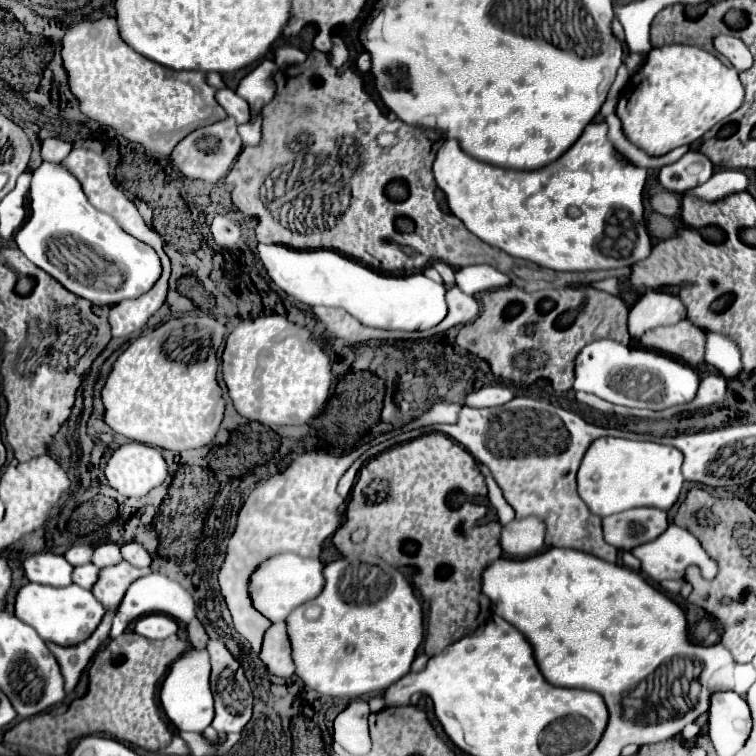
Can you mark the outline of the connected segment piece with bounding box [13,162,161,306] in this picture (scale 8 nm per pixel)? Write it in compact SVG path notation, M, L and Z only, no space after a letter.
M43 162L33 172L31 214L15 232L17 248L41 270L51 274L69 292L99 306L141 296L155 284L161 262L155 250L129 236L109 214L99 212L87 200L71 172L61 164Z

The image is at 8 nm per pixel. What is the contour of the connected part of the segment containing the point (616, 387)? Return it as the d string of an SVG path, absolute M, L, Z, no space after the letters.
M603 338L593 340L577 354L573 388L595 394L611 404L629 408L657 406L655 410L665 410L669 406L685 404L695 398L699 388L699 374L689 364L681 364L671 356Z

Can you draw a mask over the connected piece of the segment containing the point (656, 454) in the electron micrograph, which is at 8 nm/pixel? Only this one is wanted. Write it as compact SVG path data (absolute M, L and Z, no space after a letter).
M597 438L583 456L579 478L579 496L597 516L609 516L627 508L653 506L669 510L681 492L683 454L665 444L625 440L625 438Z

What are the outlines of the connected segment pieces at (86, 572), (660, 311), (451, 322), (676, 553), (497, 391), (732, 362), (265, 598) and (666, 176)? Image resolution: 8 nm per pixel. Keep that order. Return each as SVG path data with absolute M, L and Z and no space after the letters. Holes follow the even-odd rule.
M81 564L81 566L73 566L71 578L75 584L79 584L81 588L91 588L97 580L97 566L93 564Z
M647 292L643 294L629 312L629 334L639 338L643 332L653 326L675 324L685 314L685 306L677 296L663 292Z
M457 286L449 288L447 290L447 316L443 318L443 322L439 322L435 328L431 330L423 330L423 336L433 336L433 334L439 334L439 332L445 332L453 326L459 326L459 324L469 324L477 318L479 314L479 304L473 296L461 292Z
M669 524L669 528L657 538L657 540L642 544L634 548L631 553L641 560L641 570L655 582L663 582L663 580L677 580L683 578L685 570L690 565L697 565L704 578L711 580L718 572L716 562L713 562L707 552L703 552L701 544L697 542L695 536L691 536L685 528L679 528L675 524ZM678 563L679 564L673 564Z
M487 386L467 396L465 404L471 404L471 408L491 408L501 406L513 398L513 392L507 386Z
M707 332L705 360L715 366L725 378L737 378L743 368L737 344L717 332Z
M281 552L275 556L269 556L267 560L259 562L255 570L249 576L247 592L251 598L251 604L257 612L261 612L271 622L285 620L291 610L297 606L313 600L323 590L323 564L317 558L303 558L293 552Z
M687 152L679 162L665 166L659 172L661 184L671 192L691 190L713 176L713 164L699 152Z

